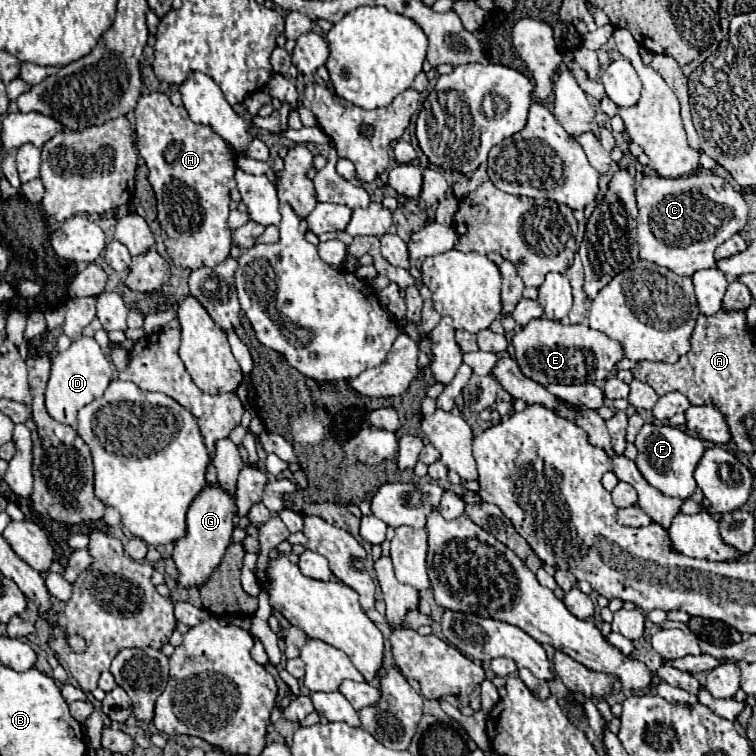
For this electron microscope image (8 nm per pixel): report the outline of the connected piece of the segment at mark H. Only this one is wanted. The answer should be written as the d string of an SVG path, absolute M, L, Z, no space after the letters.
M152 92L138 100L136 106L136 146L140 156L146 160L146 166L150 170L150 184L156 192L158 200L158 220L164 230L164 244L168 256L174 260L180 268L198 268L198 266L216 266L218 262L226 260L232 246L232 234L226 224L228 218L228 206L230 206L230 192L236 190L234 170L236 170L236 158L232 150L214 134L208 126L198 126L190 120L184 106L174 106L168 98L168 94Z

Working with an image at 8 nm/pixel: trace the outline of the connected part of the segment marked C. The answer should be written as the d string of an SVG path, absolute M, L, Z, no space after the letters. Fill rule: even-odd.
M696 172L680 178L642 176L636 186L638 198L638 246L640 258L672 270L678 276L692 276L716 264L714 250L748 224L750 206L746 198L728 186L726 178L712 172Z

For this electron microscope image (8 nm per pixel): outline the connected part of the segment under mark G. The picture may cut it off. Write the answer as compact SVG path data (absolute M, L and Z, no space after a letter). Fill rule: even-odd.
M208 484L202 488L202 492L194 498L194 502L188 508L188 532L182 540L174 544L174 562L180 572L180 586L200 586L206 582L206 578L212 574L212 570L220 564L234 530L234 516L236 516L236 496L228 494L220 484Z

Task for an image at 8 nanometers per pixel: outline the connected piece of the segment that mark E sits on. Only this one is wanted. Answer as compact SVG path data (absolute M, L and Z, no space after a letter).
M536 318L534 322L528 322L514 338L512 338L512 346L516 350L516 362L520 366L520 370L532 378L534 382L546 386L552 382L558 384L580 384L580 382L602 382L610 376L612 370L616 370L616 364L624 358L624 350L622 346L608 338L606 334L588 328L588 324L576 324L576 326L564 326L560 322L552 322L548 318Z

